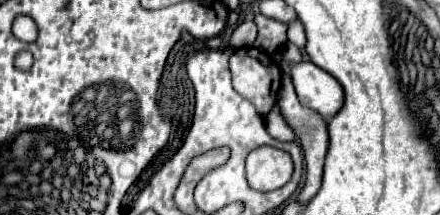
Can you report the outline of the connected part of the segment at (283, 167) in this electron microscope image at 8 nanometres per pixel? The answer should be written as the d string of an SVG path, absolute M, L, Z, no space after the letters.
M261 146L247 156L247 180L255 190L275 190L287 184L293 174L291 156L271 146Z

